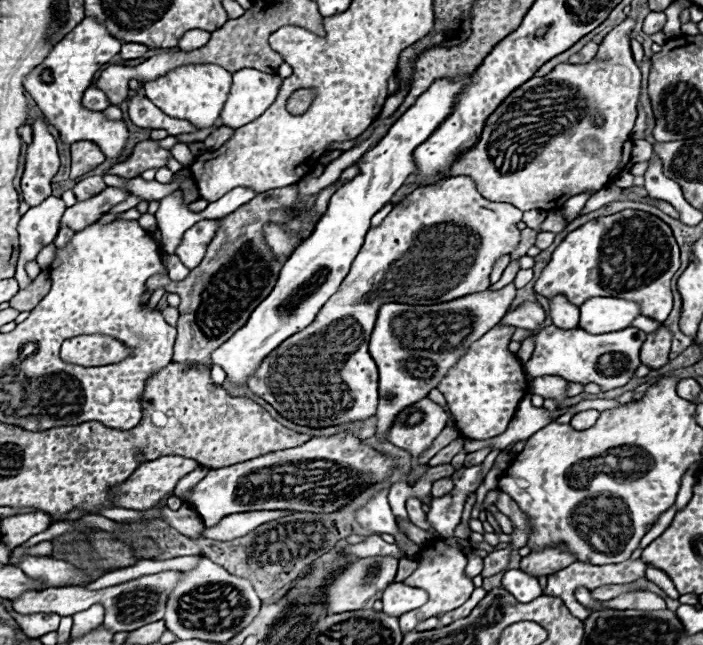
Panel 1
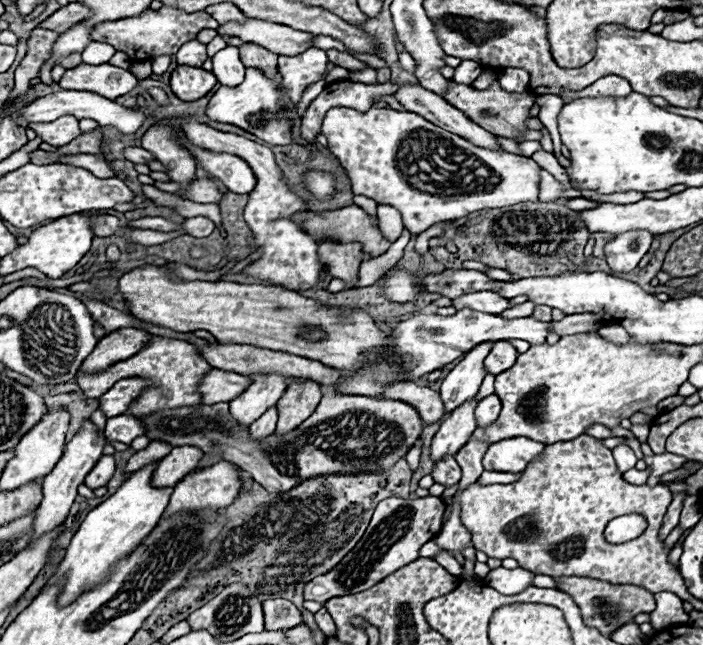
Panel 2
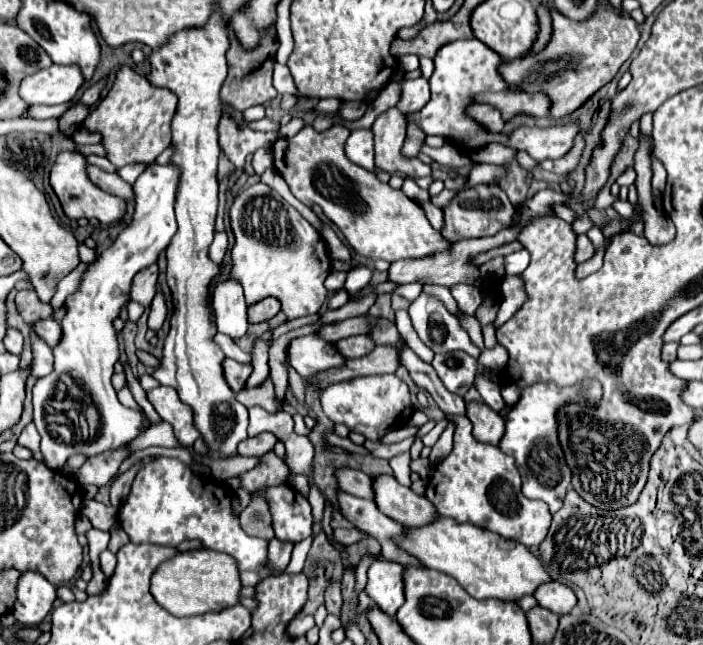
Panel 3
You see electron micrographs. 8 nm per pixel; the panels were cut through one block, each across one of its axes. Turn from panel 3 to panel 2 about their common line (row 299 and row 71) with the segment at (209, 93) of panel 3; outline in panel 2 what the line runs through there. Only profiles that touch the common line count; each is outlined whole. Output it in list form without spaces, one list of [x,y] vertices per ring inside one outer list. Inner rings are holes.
[[[178,66],[170,76],[172,92],[186,102],[206,96],[214,88],[214,84],[216,84],[216,76],[204,68]]]

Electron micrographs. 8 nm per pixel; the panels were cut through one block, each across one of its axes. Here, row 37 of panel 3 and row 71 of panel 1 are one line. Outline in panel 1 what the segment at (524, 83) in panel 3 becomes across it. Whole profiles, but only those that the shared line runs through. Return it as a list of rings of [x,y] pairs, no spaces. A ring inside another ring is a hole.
[[[626,18],[600,44],[594,60],[584,66],[558,64],[542,78],[530,78],[516,88],[486,120],[474,150],[458,156],[452,176],[470,176],[480,194],[492,202],[508,202],[520,210],[560,210],[564,202],[588,190],[602,190],[624,170],[632,154],[632,128],[640,98],[640,70],[630,50],[634,20]]]

